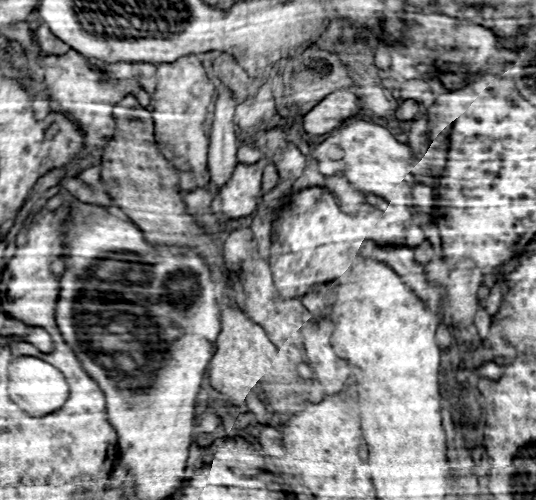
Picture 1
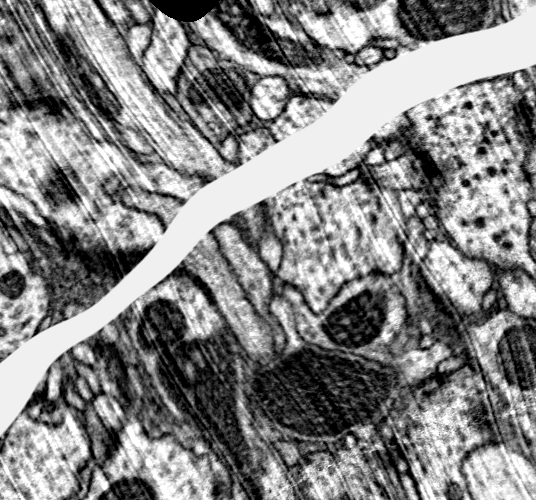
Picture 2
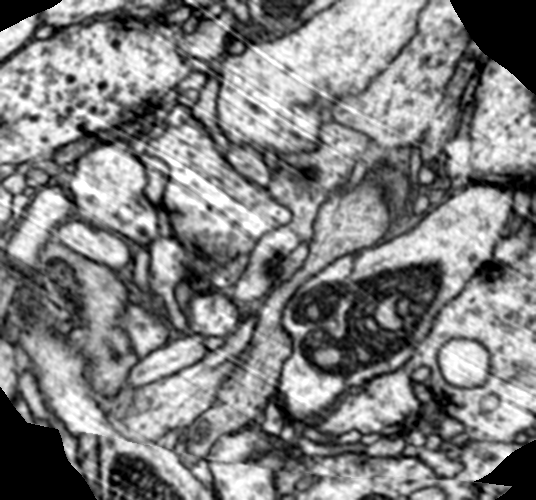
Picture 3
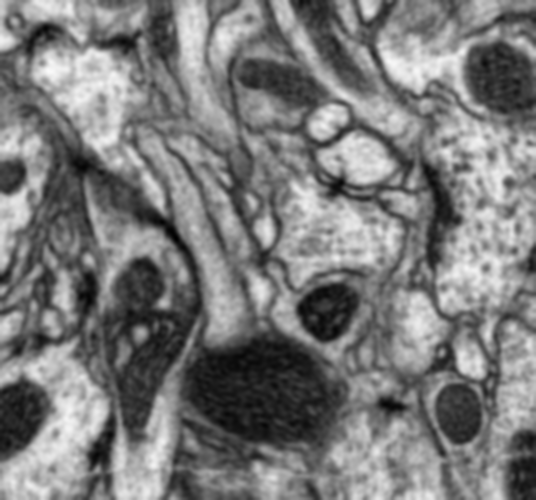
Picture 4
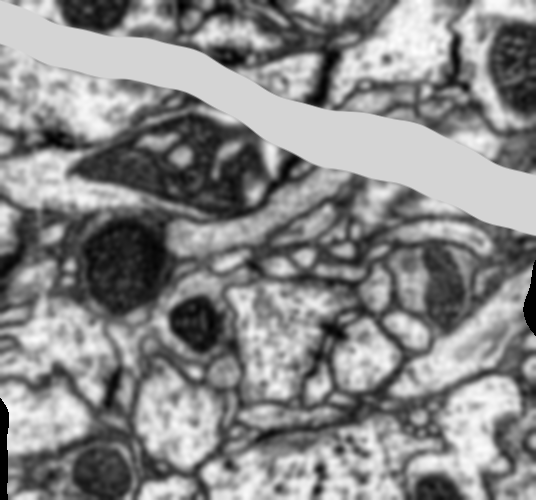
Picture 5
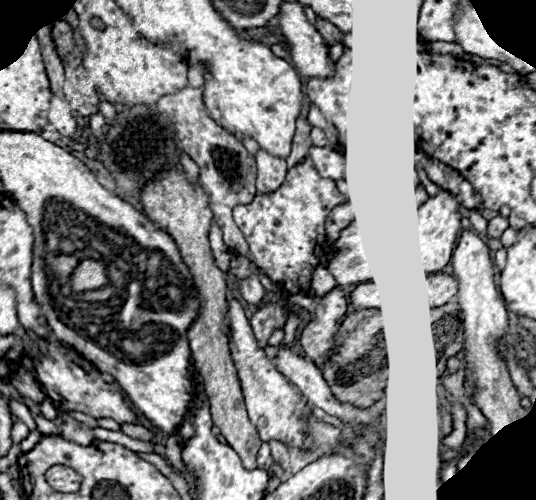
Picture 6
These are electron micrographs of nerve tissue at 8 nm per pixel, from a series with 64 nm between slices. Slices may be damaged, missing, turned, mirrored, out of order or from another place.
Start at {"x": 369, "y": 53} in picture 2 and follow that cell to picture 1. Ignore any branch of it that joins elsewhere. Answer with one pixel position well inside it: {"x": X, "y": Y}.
{"x": 407, "y": 111}

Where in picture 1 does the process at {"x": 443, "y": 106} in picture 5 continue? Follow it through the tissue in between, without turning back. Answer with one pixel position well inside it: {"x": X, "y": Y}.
{"x": 145, "y": 73}

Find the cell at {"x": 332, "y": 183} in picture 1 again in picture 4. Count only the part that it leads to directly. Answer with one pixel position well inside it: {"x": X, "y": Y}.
{"x": 400, "y": 201}

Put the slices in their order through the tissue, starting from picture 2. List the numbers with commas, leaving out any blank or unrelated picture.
2, 4, 5, 6, 3, 1

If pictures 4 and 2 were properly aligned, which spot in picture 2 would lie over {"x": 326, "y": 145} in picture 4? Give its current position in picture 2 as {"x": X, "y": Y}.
{"x": 279, "y": 118}

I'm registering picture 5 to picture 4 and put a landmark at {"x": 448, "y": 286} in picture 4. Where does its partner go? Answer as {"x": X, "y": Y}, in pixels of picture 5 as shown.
{"x": 231, "y": 469}

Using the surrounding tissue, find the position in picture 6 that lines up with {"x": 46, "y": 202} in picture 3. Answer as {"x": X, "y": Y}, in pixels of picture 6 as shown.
{"x": 474, "y": 256}

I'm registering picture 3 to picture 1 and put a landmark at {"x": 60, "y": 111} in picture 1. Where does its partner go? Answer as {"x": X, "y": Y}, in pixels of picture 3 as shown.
{"x": 272, "y": 496}

